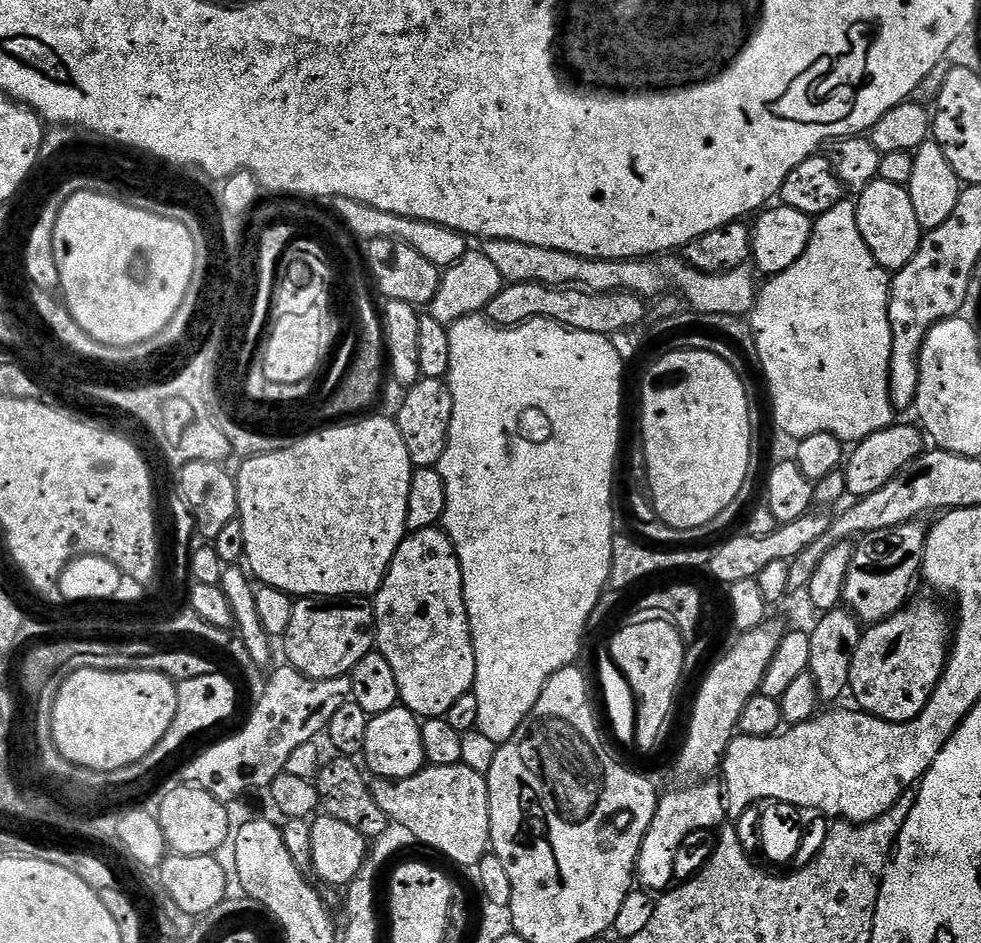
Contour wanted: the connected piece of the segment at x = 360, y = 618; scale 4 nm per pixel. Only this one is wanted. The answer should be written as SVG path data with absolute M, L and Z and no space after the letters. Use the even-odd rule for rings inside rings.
M300 598L294 603L290 627L282 637L289 665L310 680L349 675L376 642L376 613L356 598Z

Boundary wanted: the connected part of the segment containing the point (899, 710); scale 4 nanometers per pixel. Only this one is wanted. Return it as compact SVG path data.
M909 599L904 607L898 609L888 620L871 625L861 635L858 650L854 650L854 662L850 666L850 696L857 700L859 707L870 716L889 720L891 724L905 724L918 718L930 702L934 690L944 673L950 659L950 645L954 639L954 620L936 600Z

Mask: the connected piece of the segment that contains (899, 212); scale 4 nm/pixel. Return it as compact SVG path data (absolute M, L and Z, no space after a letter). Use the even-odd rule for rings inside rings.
M877 179L864 191L859 193L855 201L858 230L862 230L862 238L866 238L866 246L870 246L870 254L889 274L894 274L918 254L918 246L922 229L914 214L914 202L910 202L907 188L894 186L894 182Z

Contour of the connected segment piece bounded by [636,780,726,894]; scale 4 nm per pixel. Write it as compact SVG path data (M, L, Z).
M701 781L683 788L685 789L678 792L670 792L666 795L663 793L659 797L655 816L639 848L639 857L636 859L636 880L645 891L656 894L667 891L673 885L673 864L684 842L698 832L712 828L714 830L725 823L726 798L719 781Z

